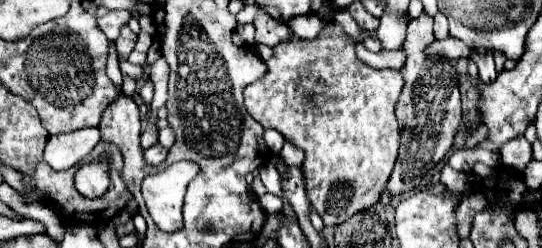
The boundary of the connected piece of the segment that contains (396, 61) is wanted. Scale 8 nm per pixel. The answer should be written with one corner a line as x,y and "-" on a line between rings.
360,43
360,45
356,47
356,51
358,51
358,57
364,59
364,63
368,63
368,65
372,65
372,67
390,67
390,69
400,71
400,69
404,67
404,63
406,63
406,53
404,53
404,49
400,49
400,51
372,53
372,51
368,51
368,49

